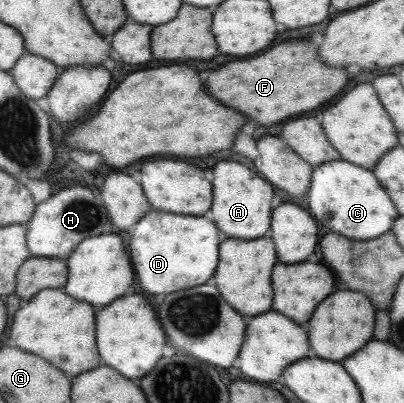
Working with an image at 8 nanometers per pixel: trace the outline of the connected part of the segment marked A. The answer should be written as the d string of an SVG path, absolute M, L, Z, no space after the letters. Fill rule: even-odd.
M231 160L217 162L213 166L213 176L213 202L203 216L211 220L227 238L261 238L269 230L269 202L273 196L273 186L259 178L255 172L251 172L247 166Z

